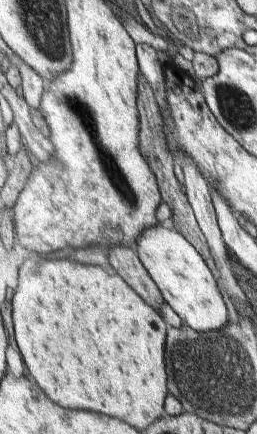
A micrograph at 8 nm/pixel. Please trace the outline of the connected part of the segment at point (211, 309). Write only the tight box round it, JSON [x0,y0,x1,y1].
[135,224,229,332]

